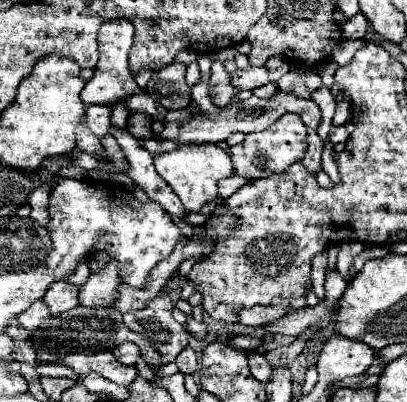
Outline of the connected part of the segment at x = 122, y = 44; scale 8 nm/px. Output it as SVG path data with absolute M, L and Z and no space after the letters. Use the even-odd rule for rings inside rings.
M114 19L100 27L100 31L98 31L100 59L98 59L94 77L84 85L84 89L80 93L80 97L86 105L108 105L108 103L118 101L120 97L130 97L130 95L142 93L142 89L138 89L134 77L128 71L128 51L132 47L132 39L134 39L134 25L126 19Z

